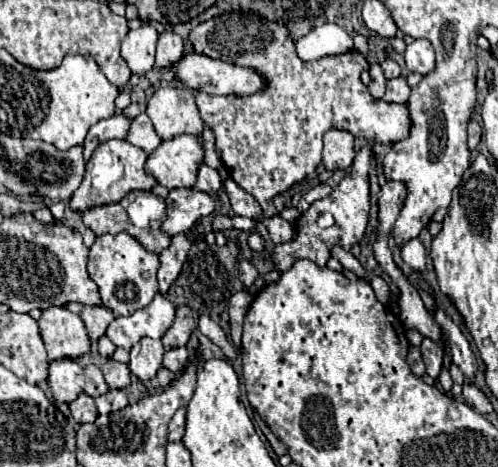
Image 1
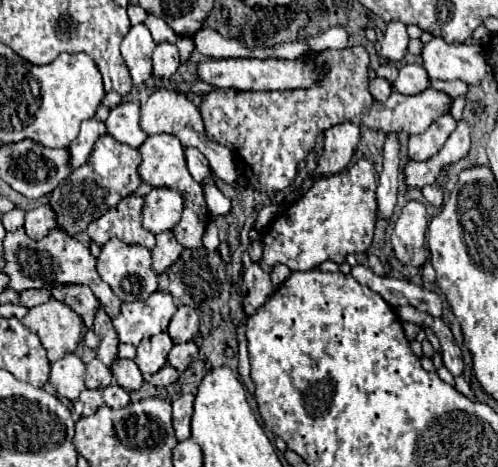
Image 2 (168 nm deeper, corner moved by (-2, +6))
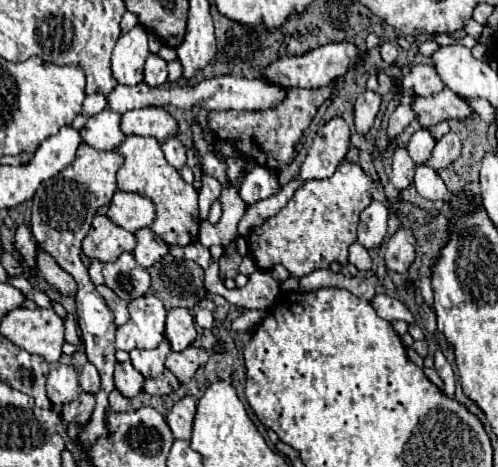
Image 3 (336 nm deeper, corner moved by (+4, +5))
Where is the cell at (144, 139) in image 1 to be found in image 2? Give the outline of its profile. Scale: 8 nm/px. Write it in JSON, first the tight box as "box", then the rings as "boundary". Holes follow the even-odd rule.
{"box":[104,103,146,147],"boundary":[[[120,103],[118,107],[110,109],[108,119],[104,121],[108,135],[112,135],[116,141],[126,143],[130,147],[140,147],[146,139],[146,133],[140,129],[140,107],[138,103]]]}

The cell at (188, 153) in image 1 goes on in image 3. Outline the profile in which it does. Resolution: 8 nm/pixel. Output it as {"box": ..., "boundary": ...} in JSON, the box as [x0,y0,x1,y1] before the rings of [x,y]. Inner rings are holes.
{"box":[118,136,198,246],"boundary":[[[128,136],[118,152],[126,158],[118,170],[118,188],[124,192],[138,192],[154,200],[158,218],[154,220],[154,234],[158,234],[168,246],[188,246],[198,240],[198,192],[186,184],[174,166],[170,166],[162,154],[160,142],[152,136]]]}

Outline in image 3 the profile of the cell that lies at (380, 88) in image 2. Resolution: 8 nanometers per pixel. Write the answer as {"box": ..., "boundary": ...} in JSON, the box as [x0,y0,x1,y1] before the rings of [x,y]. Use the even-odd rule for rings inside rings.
{"box":[354,90,382,134],"boundary":[[[366,90],[364,94],[358,96],[354,106],[354,124],[360,134],[366,134],[374,124],[374,118],[380,110],[380,102],[382,102],[382,96],[374,90]]]}

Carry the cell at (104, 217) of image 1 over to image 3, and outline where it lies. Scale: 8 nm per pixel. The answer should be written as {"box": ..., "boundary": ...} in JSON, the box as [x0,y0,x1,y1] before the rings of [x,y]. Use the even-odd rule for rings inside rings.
{"box":[82,216,136,262],"boundary":[[[96,216],[82,242],[82,252],[100,262],[114,262],[122,252],[132,252],[134,248],[136,236],[114,224],[108,216]]]}

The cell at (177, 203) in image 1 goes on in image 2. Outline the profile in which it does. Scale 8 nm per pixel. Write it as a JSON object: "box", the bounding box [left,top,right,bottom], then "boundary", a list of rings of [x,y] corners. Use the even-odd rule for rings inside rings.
{"box":[142,189,184,233],"boundary":[[[152,189],[148,195],[144,195],[144,209],[142,209],[142,225],[150,233],[162,233],[170,231],[178,221],[182,213],[184,201],[182,195],[176,189]]]}

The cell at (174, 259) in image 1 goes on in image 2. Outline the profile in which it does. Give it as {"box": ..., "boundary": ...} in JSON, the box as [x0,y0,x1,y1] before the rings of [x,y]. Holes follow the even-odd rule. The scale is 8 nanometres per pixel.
{"box":[152,231,182,273],"boundary":[[[164,231],[156,235],[156,247],[152,249],[152,271],[162,273],[168,269],[182,253],[182,245],[176,241],[172,231]]]}

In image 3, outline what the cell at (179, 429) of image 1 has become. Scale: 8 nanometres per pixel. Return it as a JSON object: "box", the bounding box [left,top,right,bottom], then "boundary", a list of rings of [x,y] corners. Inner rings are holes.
{"box":[166,396,196,440],"boundary":[[[192,396],[180,398],[166,416],[166,422],[176,440],[188,440],[192,432],[192,420],[196,412],[196,400]]]}

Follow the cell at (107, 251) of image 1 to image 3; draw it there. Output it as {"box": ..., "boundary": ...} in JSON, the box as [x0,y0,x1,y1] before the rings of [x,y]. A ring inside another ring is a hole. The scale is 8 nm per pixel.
{"box":[102,252,150,302],"boundary":[[[124,252],[116,262],[104,264],[102,274],[104,284],[126,302],[144,296],[150,288],[150,274],[136,262],[132,252]]]}

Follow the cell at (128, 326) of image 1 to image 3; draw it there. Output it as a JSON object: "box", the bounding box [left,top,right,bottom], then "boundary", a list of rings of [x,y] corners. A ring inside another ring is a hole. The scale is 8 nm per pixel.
{"box":[116,296,164,350],"boundary":[[[142,296],[128,304],[130,318],[124,326],[116,330],[116,348],[134,350],[144,348],[152,350],[164,340],[164,304],[156,296]]]}

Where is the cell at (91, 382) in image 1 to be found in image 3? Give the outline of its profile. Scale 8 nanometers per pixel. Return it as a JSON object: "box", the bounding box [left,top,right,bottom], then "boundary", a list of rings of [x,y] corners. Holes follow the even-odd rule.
{"box":[80,362,100,394],"boundary":[[[86,362],[82,372],[80,372],[80,386],[84,392],[90,392],[90,394],[96,394],[100,390],[100,376],[98,376],[98,370],[94,364]]]}

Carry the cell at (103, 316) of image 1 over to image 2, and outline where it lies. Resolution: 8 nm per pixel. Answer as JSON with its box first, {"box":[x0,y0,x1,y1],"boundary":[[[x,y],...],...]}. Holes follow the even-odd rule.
{"box":[52,285,100,329],"boundary":[[[52,285],[52,295],[76,311],[88,329],[92,327],[92,319],[100,303],[86,285]]]}

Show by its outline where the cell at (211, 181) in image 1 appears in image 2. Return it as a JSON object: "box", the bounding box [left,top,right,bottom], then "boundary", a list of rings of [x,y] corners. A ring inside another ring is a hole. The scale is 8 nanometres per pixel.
{"box":[184,147,210,183],"boundary":[[[186,147],[184,149],[184,157],[186,157],[186,167],[188,167],[190,175],[194,177],[194,181],[202,183],[210,175],[208,159],[196,147]]]}

